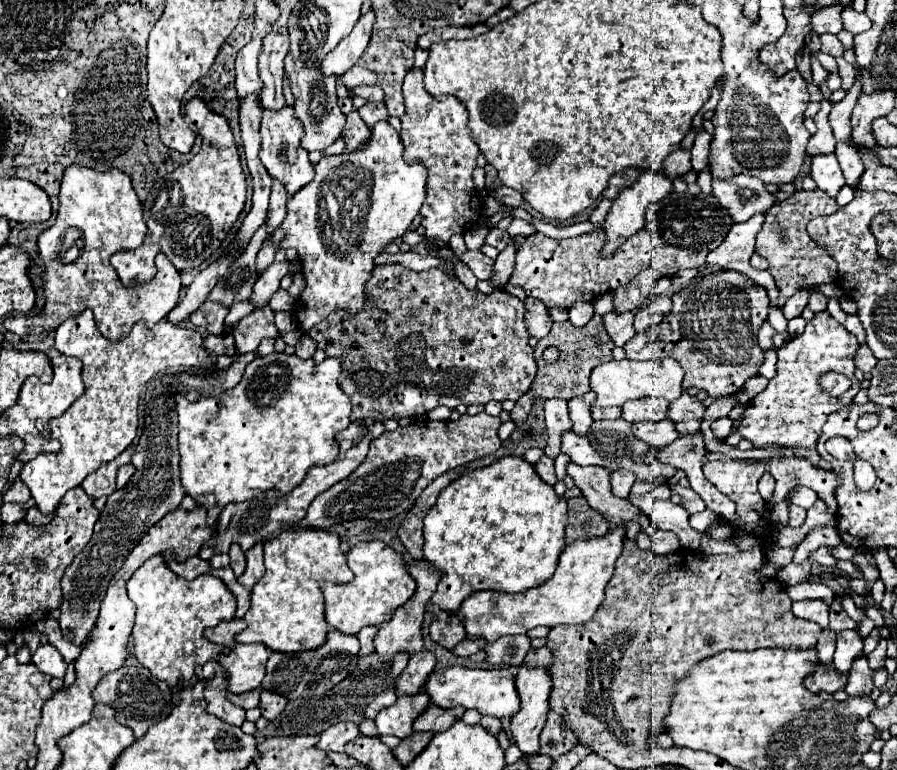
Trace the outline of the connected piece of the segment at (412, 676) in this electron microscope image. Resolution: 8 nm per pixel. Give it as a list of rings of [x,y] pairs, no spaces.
[[[423,650],[417,656],[411,656],[409,664],[405,666],[405,670],[399,674],[399,678],[395,682],[395,694],[397,696],[415,696],[421,690],[427,676],[433,672],[433,668],[435,668],[433,652]]]

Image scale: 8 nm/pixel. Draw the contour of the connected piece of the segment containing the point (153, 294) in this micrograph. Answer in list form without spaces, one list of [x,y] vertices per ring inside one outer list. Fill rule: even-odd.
[[[69,166],[61,182],[59,214],[55,224],[39,236],[39,254],[45,262],[45,308],[35,318],[7,318],[5,330],[19,336],[39,334],[55,330],[67,318],[75,318],[83,310],[91,308],[95,324],[107,340],[123,340],[137,320],[145,320],[152,328],[167,316],[179,302],[181,276],[177,268],[165,258],[157,256],[157,276],[143,284],[125,288],[111,266],[109,258],[119,250],[135,250],[141,246],[147,234],[143,222],[143,208],[131,186],[131,180],[123,172],[93,172],[89,168]],[[69,230],[75,230],[69,234]]]

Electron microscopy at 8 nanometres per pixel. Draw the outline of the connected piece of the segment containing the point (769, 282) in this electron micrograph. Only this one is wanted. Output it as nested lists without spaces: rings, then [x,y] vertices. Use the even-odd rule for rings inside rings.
[[[759,212],[757,216],[751,216],[747,222],[733,224],[727,238],[713,252],[709,252],[707,264],[723,268],[723,270],[735,270],[735,272],[741,272],[741,274],[753,278],[763,288],[767,288],[771,306],[779,308],[779,302],[777,302],[779,290],[775,286],[775,280],[769,276],[767,270],[759,272],[749,264],[749,258],[755,252],[755,238],[757,238],[763,222],[765,222],[765,212]]]

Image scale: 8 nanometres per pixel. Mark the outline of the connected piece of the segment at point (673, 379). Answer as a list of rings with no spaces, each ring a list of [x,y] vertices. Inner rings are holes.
[[[673,358],[649,360],[649,362],[633,362],[633,360],[611,360],[593,368],[591,372],[591,390],[597,394],[593,406],[623,406],[629,400],[637,400],[643,396],[655,396],[665,400],[675,400],[683,394],[683,372],[681,366]]]

